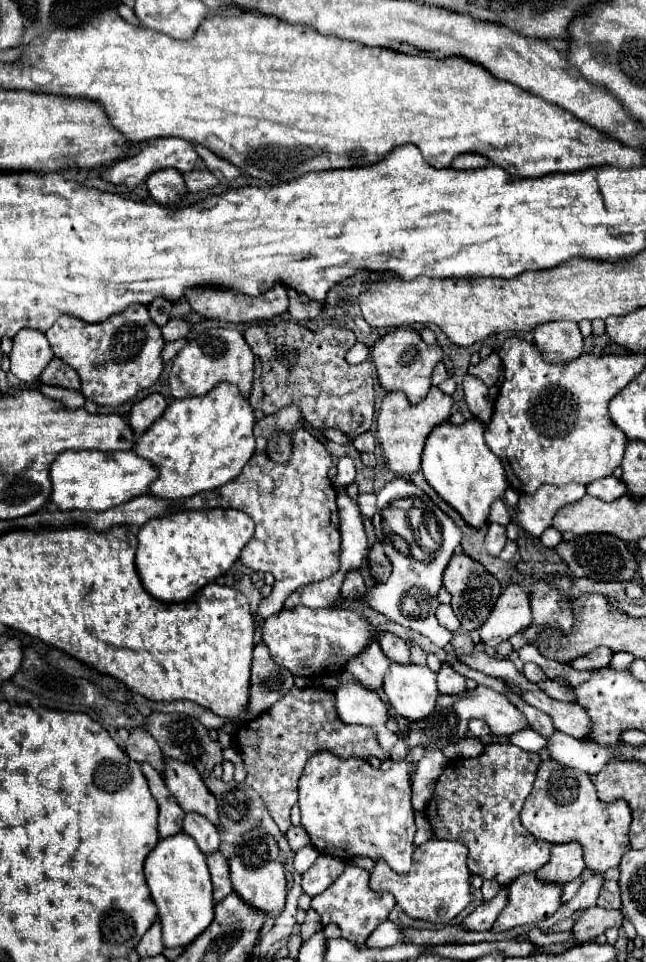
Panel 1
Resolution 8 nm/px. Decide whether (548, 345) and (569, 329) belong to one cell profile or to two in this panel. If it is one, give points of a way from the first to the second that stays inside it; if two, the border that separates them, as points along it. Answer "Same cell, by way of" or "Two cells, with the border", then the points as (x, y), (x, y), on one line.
Same cell, by way of (558, 327)

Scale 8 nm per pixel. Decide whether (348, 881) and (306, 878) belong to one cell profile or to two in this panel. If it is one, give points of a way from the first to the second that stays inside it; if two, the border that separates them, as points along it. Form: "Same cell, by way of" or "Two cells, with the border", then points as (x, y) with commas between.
Two cells, with the border (313, 898), (317, 895), (323, 894), (339, 878), (339, 875), (343, 873), (343, 871), (345, 870), (347, 863)

